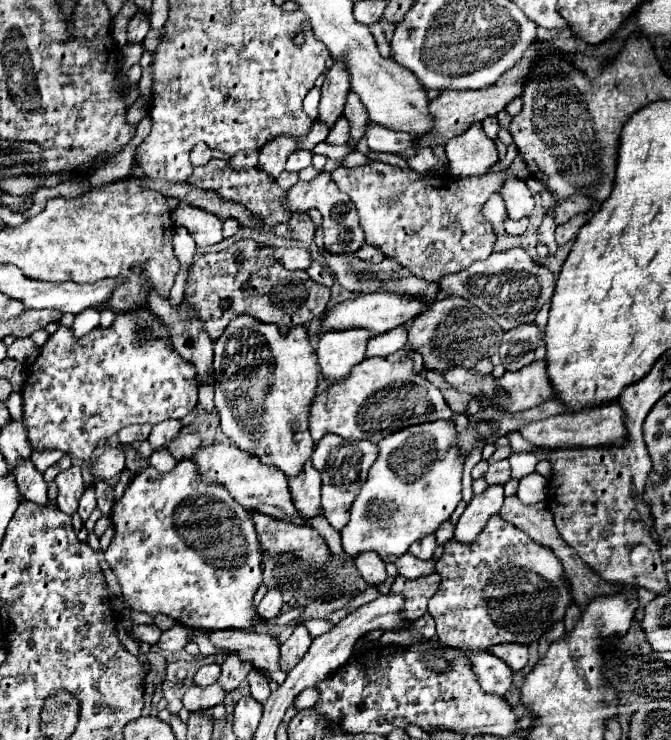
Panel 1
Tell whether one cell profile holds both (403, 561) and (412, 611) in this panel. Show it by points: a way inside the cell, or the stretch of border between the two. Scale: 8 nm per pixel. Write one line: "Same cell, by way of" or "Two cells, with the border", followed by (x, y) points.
Two cells, with the border (399, 575), (405, 576), (409, 579), (416, 579), (428, 576), (428, 574), (431, 574), (433, 571), (435, 571)

